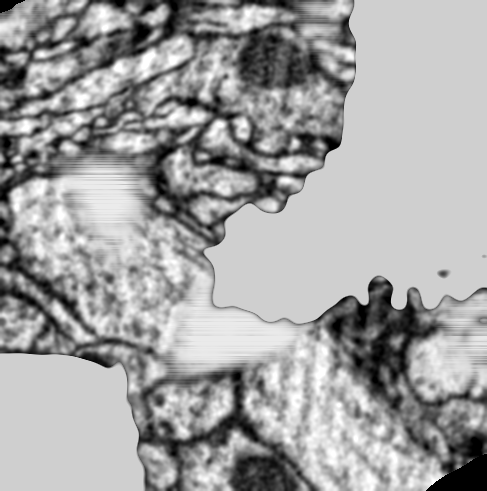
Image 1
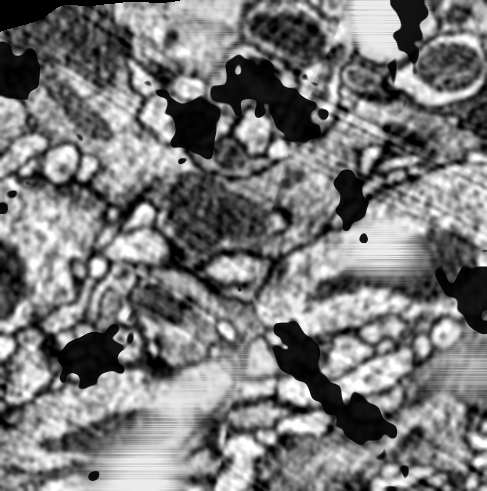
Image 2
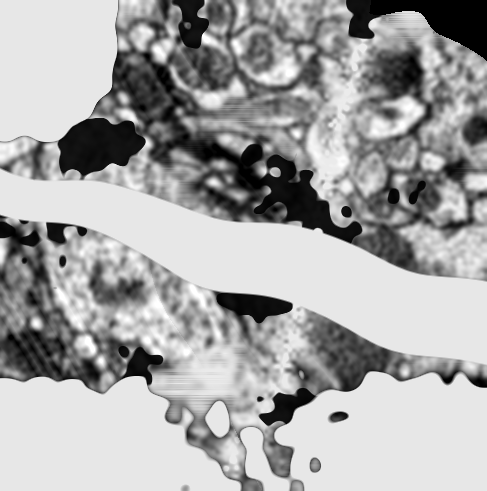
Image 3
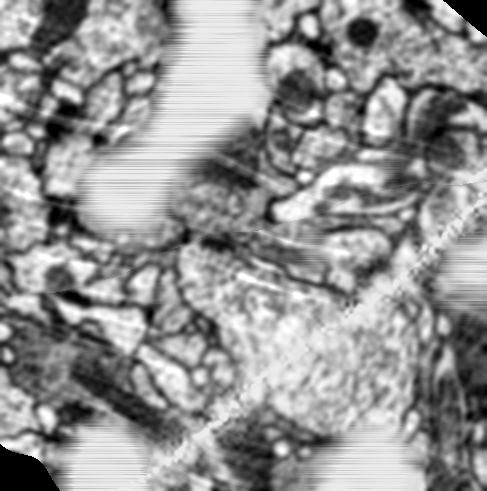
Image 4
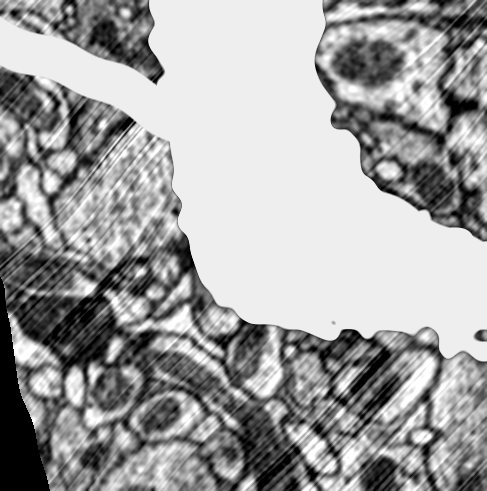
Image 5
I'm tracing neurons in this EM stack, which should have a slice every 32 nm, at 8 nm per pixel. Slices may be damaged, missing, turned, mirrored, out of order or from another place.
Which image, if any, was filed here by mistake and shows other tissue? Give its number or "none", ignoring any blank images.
1

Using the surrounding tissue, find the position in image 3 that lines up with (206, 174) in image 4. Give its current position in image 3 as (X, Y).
(338, 377)

